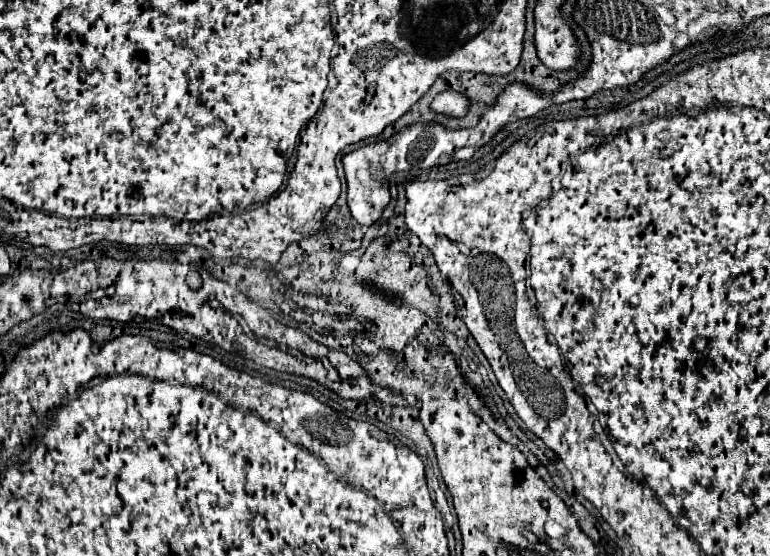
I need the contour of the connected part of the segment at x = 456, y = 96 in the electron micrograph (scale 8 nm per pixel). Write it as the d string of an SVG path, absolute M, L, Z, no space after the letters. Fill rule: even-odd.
M444 91L440 93L432 105L430 105L434 111L440 111L440 113L446 113L450 117L462 117L466 115L468 111L468 99L466 95L462 93L454 93L454 91Z

